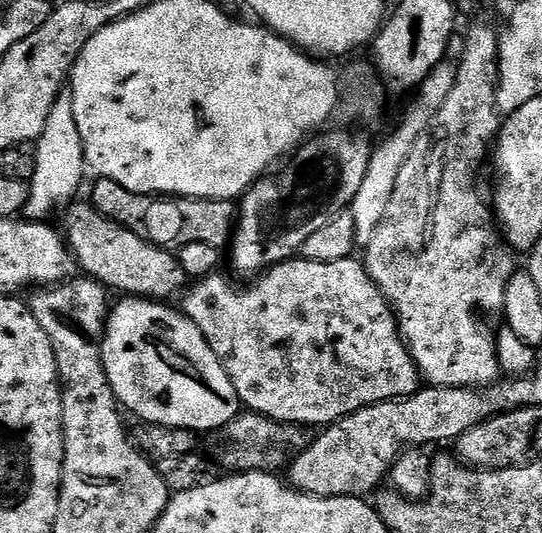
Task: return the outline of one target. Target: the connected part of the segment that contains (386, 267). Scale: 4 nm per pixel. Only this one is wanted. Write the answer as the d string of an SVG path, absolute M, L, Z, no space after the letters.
M473 26L469 34L464 35L466 47L463 58L456 63L453 76L453 87L451 92L447 92L447 100L435 112L435 116L429 121L429 126L415 140L403 168L399 168L399 176L395 180L395 192L391 192L391 200L387 204L387 212L383 212L383 220L379 220L379 228L375 228L375 236L371 236L371 244L364 247L363 261L365 270L369 273L369 278L381 290L381 294L389 301L393 308L393 314L397 318L397 327L401 329L401 338L405 341L405 347L413 357L413 363L417 365L417 372L422 379L430 386L472 386L474 388L484 388L492 386L498 381L501 374L501 366L497 362L497 344L494 335L489 334L489 330L477 319L477 310L497 310L505 309L505 296L507 294L507 284L515 273L513 267L514 251L503 241L498 227L495 225L495 211L490 199L481 195L481 190L477 187L477 181L481 178L481 165L486 165L491 151L497 141L497 135L501 133L502 115L499 113L497 105L497 87L499 85L499 63L497 60L497 47L499 45L498 31L493 31L489 26Z

